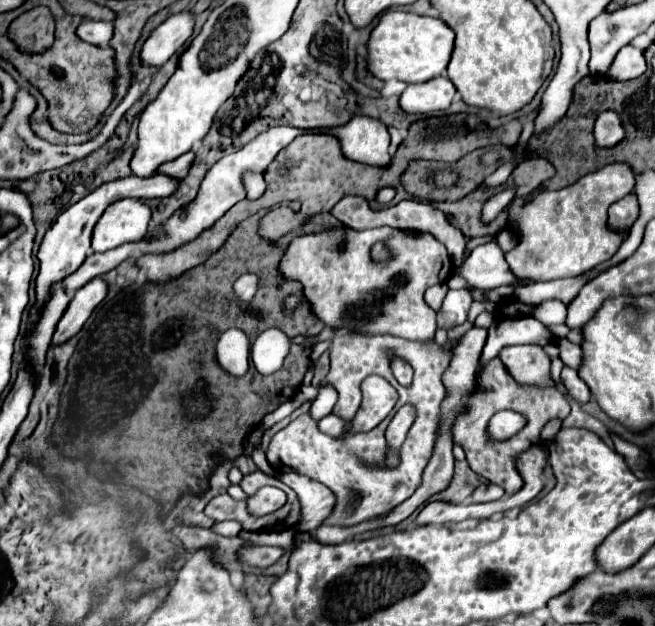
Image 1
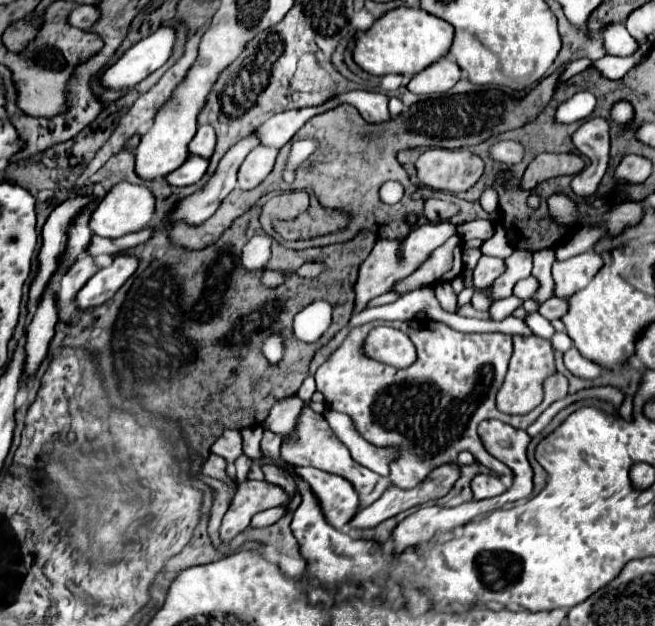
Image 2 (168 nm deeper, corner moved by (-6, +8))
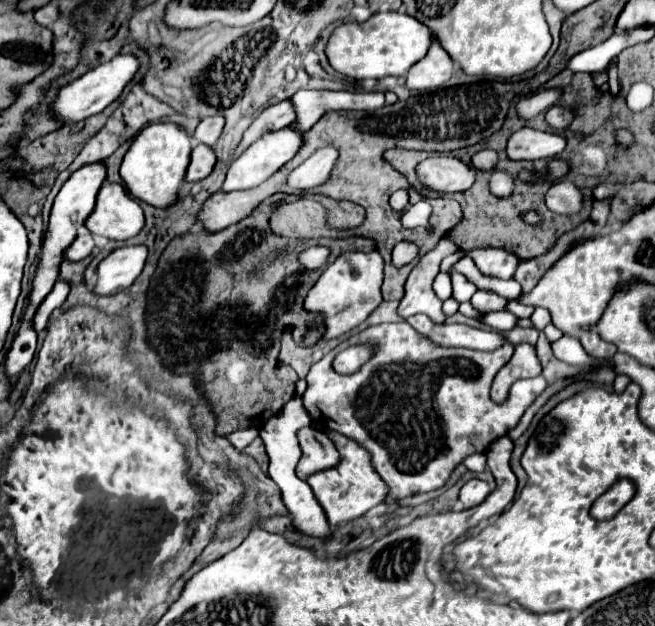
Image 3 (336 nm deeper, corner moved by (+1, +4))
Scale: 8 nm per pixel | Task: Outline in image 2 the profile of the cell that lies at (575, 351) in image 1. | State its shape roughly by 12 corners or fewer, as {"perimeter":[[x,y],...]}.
{"perimeter":[[538,312],[526,316],[536,336],[550,340],[554,326]]}

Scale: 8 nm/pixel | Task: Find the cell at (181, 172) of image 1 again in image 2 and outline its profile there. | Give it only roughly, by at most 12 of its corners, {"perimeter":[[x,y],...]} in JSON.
{"perimeter":[[200,126],[190,154],[210,158],[216,144],[212,126]]}

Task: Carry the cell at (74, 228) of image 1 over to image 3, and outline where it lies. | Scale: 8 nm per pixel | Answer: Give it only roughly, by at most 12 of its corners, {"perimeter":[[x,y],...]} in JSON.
{"perimeter":[[207,144],[193,148],[187,182],[211,174],[217,156]]}

